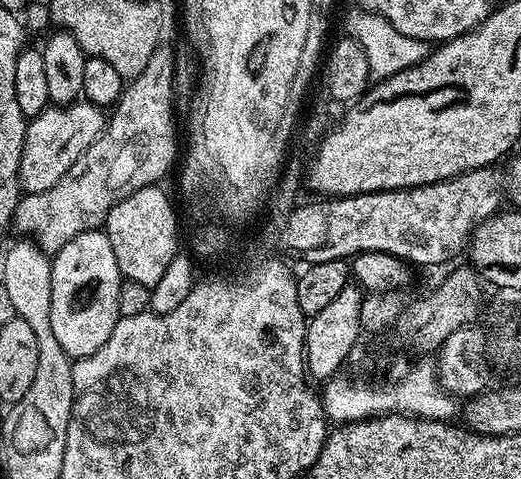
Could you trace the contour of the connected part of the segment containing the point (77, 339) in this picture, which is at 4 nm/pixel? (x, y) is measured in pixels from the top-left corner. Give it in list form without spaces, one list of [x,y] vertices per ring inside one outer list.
[[[105,229],[80,232],[64,248],[53,255],[52,268],[52,336],[60,343],[60,348],[71,360],[92,356],[96,348],[104,348],[104,340],[112,336],[112,328],[118,323],[118,297],[124,281],[120,268],[116,264],[116,252],[112,252],[112,240],[108,240]]]

